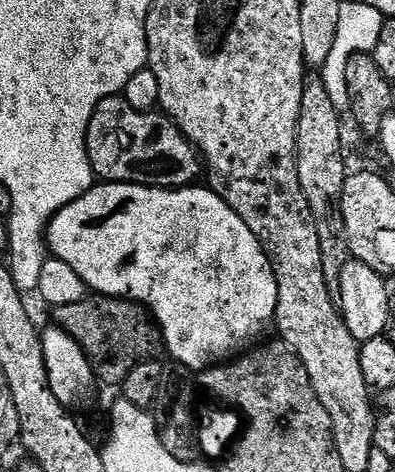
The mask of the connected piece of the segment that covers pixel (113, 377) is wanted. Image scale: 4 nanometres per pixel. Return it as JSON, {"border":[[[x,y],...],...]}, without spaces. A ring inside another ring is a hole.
{"border":[[[88,296],[80,304],[64,304],[53,311],[53,321],[80,344],[99,383],[121,387],[130,372],[141,362],[163,349],[162,332],[145,306],[128,298]]]}

